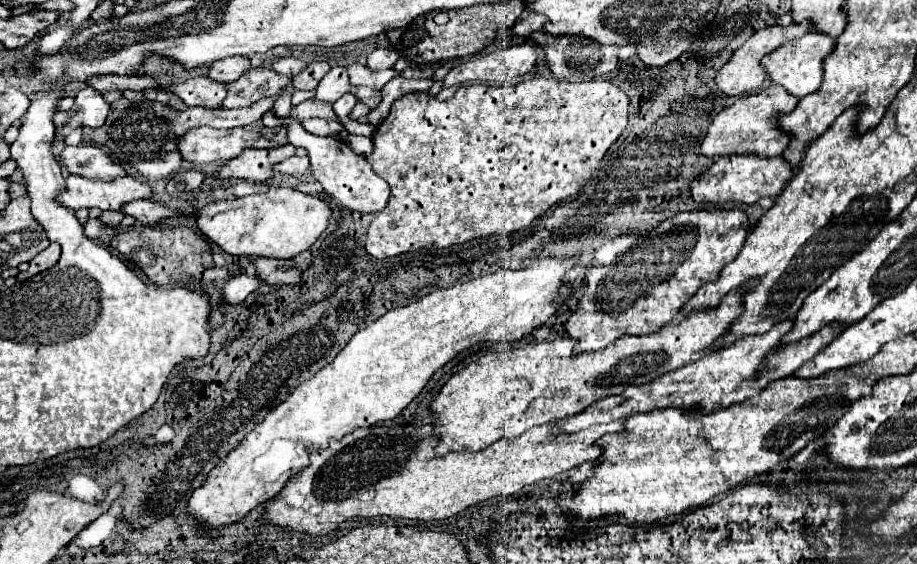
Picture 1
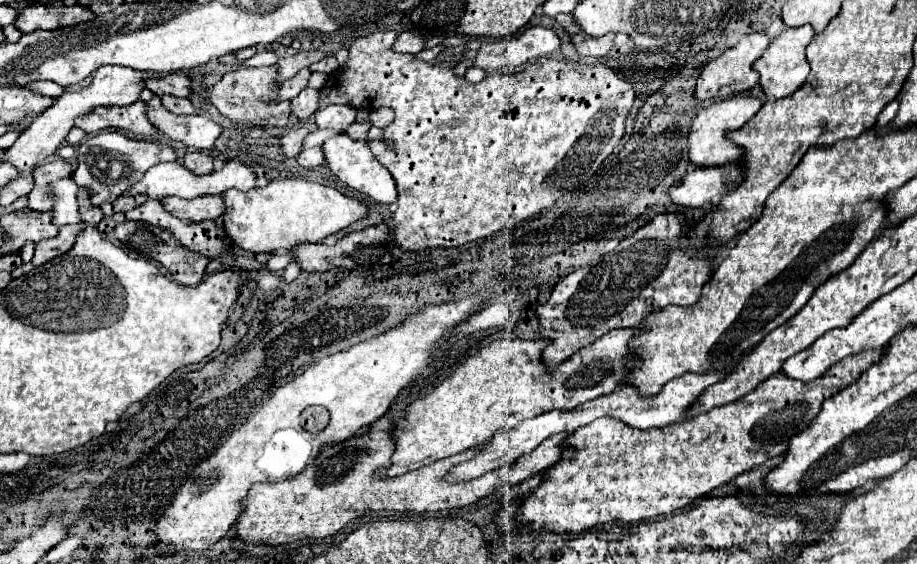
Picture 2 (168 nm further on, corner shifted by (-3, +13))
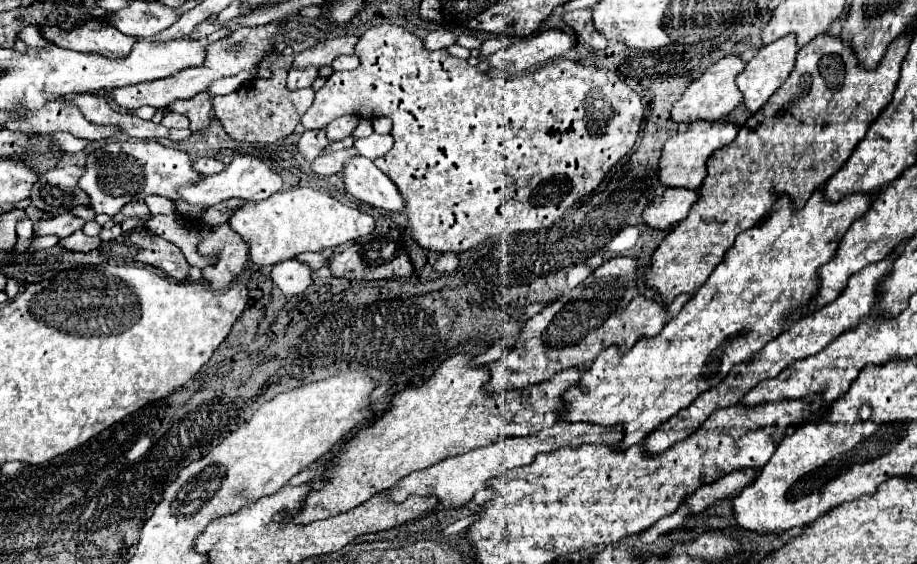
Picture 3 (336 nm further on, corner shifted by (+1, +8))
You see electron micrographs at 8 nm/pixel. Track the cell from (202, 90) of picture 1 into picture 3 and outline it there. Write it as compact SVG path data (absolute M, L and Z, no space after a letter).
M275 67L271 69L271 77L267 79L257 77L229 95L213 97L213 111L221 121L223 129L227 131L227 135L233 137L235 141L247 141L247 143L273 143L277 139L291 135L301 119L301 113L305 113L311 107L315 91L311 87L287 91L285 79L287 71Z

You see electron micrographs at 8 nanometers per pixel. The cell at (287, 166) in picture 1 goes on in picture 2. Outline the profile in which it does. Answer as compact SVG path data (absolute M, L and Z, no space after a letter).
M315 146L315 148L303 150L303 152L297 156L297 162L299 162L303 168L315 168L315 166L325 164L323 148L321 148L321 146Z

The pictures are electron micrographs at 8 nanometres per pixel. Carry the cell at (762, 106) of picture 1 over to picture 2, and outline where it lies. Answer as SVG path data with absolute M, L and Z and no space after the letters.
M731 96L729 100L719 100L713 102L709 106L705 106L693 120L689 126L689 134L687 134L687 146L689 146L689 156L687 160L693 166L699 168L711 168L711 166L725 166L729 162L733 162L741 150L729 142L725 136L733 130L739 130L747 124L747 120L757 114L757 110L761 108L761 100L753 98L753 96Z

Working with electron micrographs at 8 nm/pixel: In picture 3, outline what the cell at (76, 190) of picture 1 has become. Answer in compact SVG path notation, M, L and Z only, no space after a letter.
M237 155L227 165L227 169L223 169L221 173L211 175L211 177L201 177L195 183L183 185L177 193L181 195L183 201L193 203L193 205L215 205L215 203L231 199L231 197L245 199L245 201L263 201L281 189L285 189L281 177L271 167L267 167L261 159L249 157L249 155Z

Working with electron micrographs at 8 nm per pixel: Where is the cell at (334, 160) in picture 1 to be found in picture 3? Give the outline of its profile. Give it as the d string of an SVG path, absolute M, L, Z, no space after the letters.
M355 155L343 165L341 173L345 191L355 199L385 211L401 211L405 207L395 183L381 169L377 169L371 159Z

